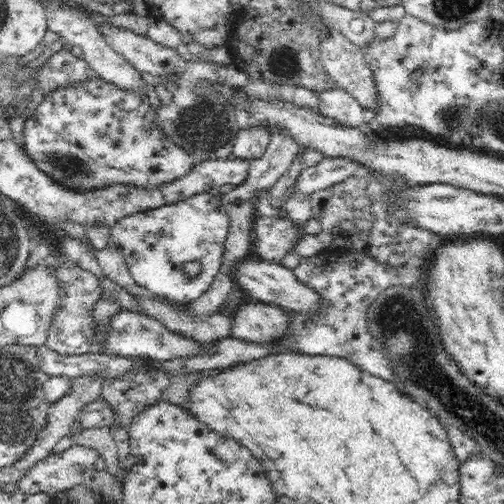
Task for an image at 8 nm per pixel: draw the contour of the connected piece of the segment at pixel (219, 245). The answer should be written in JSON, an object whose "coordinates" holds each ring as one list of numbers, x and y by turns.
{"coordinates":[[211,191,202,192,195,194,190,198,183,198,179,201,162,204,159,207,152,206,149,210,124,216,121,220,118,220,118,223,114,227,112,227,111,244,117,245,123,251,132,278,140,286,144,287,149,295,153,295,154,297,156,296,157,299,162,299,164,297,168,303,176,306,184,306,184,304,188,304,189,302,192,302,192,300,199,299,203,294,206,294,208,289,212,286,216,273,221,269,224,253,227,250,225,242,227,241,231,224,232,222,230,221,230,215,228,215,228,212,225,210,225,207,221,203,218,195]]}

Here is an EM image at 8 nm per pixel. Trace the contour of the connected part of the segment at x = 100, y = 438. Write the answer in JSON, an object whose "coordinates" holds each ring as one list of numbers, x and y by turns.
{"coordinates":[[110,427,85,429,81,435,73,437,76,444,85,445,95,450,98,456,104,459,106,464,105,469,110,474,114,474,119,483,122,484,126,472,123,469,122,461,117,457,118,447,112,432,110,432]]}

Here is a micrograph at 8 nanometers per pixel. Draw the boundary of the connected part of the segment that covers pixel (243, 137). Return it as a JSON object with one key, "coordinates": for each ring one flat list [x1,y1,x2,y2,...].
{"coordinates":[[265,124,244,125,238,132,232,158,247,161,262,158,270,148,270,140,270,131]]}

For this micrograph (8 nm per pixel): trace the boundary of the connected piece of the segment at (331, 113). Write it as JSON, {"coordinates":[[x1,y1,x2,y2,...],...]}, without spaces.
{"coordinates":[[335,88,326,90,322,93,320,105,322,115,334,120,340,127,351,129,364,126,364,110,344,90]]}

